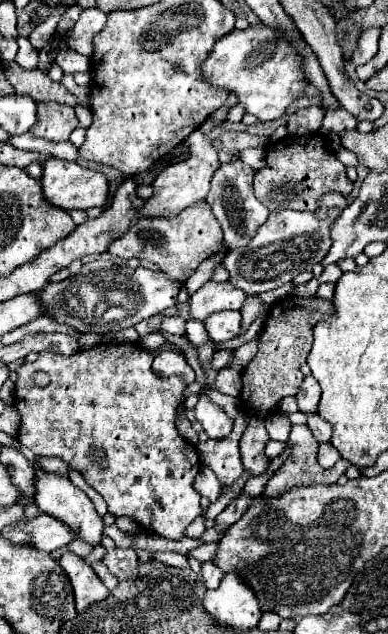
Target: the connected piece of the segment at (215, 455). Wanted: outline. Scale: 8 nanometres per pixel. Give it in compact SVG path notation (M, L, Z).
M239 413L235 417L231 435L223 437L219 441L205 441L205 443L197 445L203 465L207 465L215 471L217 479L221 481L223 491L227 487L231 487L233 483L237 483L239 477L243 475L243 465L239 459L239 439L247 427L247 421L249 421L249 415Z

